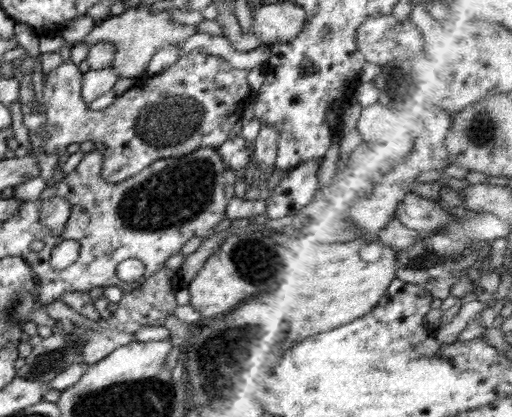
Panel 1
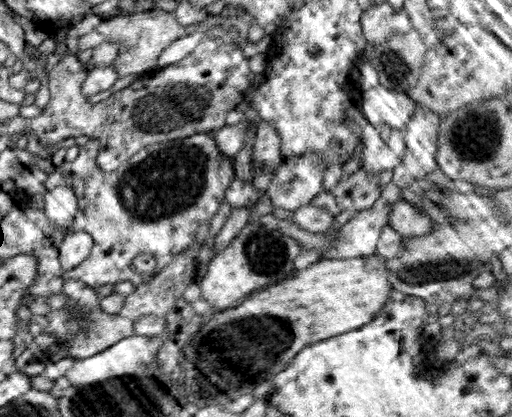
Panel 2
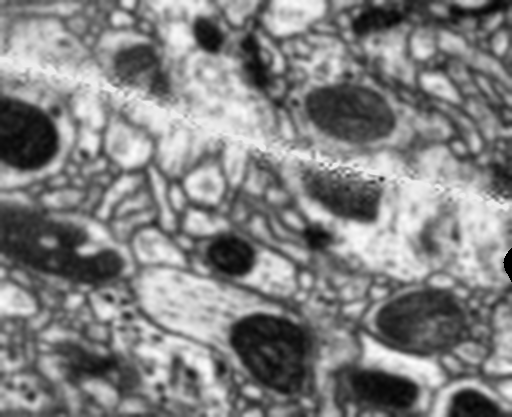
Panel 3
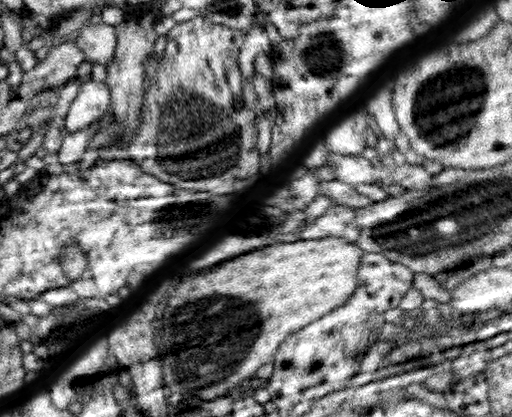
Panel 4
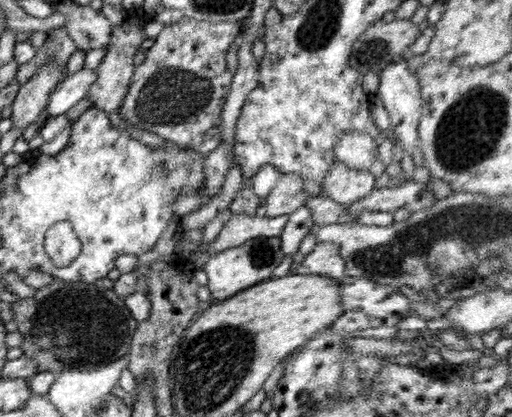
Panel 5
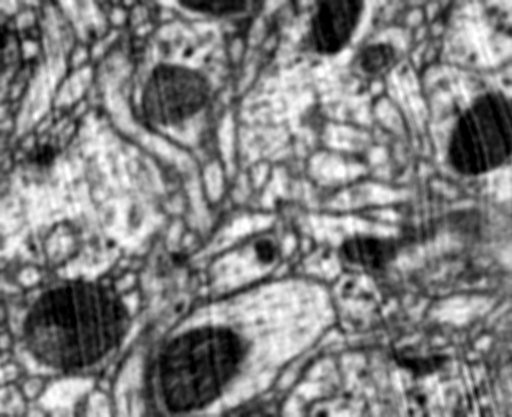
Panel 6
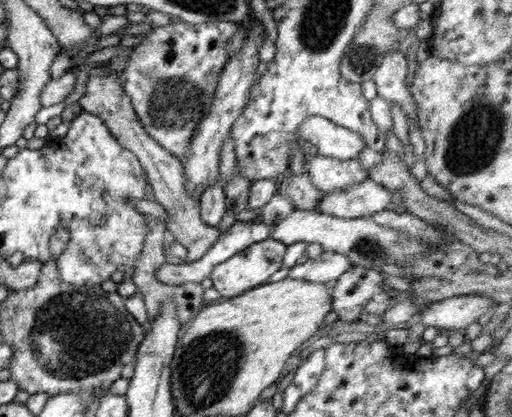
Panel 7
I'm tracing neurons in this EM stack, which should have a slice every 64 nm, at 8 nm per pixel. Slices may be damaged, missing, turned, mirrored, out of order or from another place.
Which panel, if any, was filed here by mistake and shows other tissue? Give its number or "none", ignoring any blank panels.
none

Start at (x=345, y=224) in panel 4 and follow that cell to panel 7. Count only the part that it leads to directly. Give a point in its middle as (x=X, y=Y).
(x=328, y=267)

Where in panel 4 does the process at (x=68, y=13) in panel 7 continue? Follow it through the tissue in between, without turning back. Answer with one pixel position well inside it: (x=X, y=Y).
(x=98, y=42)

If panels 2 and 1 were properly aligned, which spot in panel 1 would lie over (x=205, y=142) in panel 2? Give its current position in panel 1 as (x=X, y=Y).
(x=211, y=159)

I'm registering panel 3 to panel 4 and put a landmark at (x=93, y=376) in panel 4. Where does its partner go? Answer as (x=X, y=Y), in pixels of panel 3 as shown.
(x=384, y=384)

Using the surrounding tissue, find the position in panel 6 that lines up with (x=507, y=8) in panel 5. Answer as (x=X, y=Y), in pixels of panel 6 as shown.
(x=510, y=18)

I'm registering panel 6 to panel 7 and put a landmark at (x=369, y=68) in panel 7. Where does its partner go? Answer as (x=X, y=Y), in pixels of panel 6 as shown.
(x=378, y=65)

